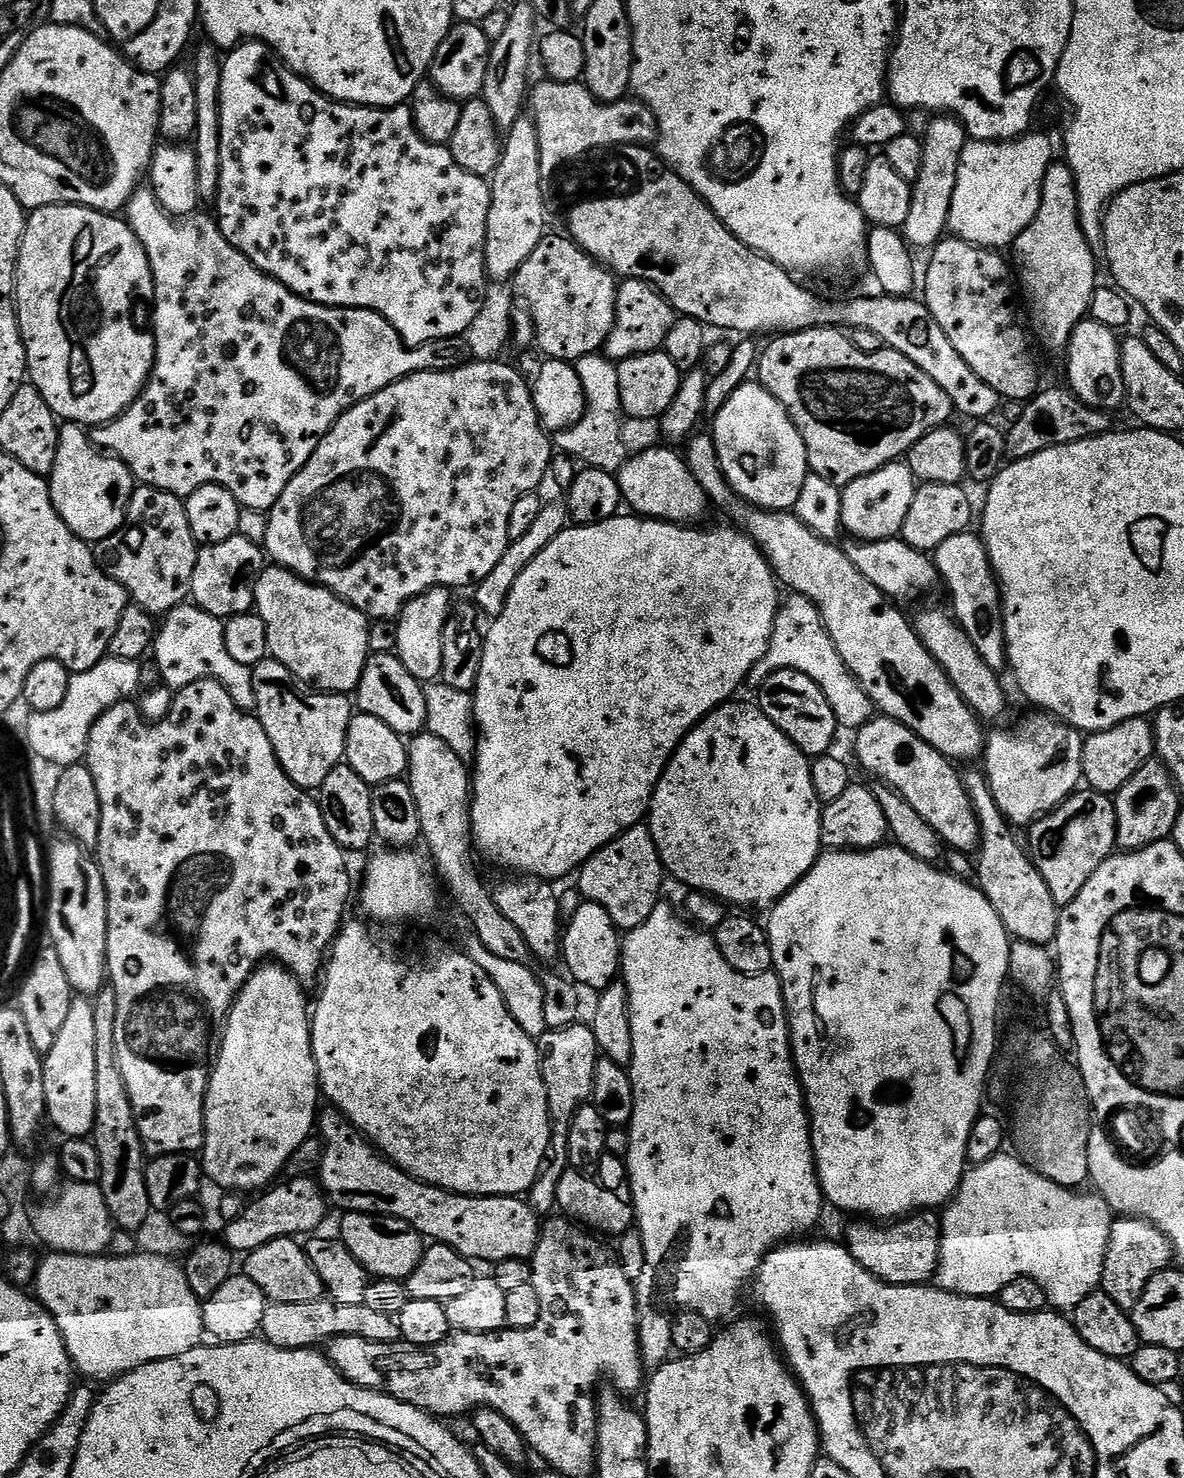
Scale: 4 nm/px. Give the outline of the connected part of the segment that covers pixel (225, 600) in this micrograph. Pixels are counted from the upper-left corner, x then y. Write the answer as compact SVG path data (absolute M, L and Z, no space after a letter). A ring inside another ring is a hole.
M239 534L226 542L205 544L197 551L191 603L216 617L247 616L254 608L254 585L266 567L266 553L261 545Z

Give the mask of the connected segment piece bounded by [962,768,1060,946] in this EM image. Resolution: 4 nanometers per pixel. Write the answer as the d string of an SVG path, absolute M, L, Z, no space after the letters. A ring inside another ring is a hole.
M978 768L965 771L962 779L979 824L980 841L974 856L975 883L986 894L990 906L998 910L998 918L1002 918L1002 926L1006 926L1013 941L1051 945L1058 930L1060 908L1054 902L1054 894L1050 894L1050 886L1046 886L1046 878L1042 878L1025 847L1018 844L1013 827L994 802L983 771Z

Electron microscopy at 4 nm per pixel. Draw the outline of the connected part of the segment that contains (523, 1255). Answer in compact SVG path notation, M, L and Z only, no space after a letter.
M325 1107L319 1113L318 1136L322 1141L318 1183L325 1197L333 1205L336 1203L344 1208L340 1210L345 1213L363 1212L401 1220L421 1237L448 1244L473 1262L527 1261L540 1241L542 1224L527 1199L519 1196L462 1196L432 1184L421 1184L379 1155L334 1107Z

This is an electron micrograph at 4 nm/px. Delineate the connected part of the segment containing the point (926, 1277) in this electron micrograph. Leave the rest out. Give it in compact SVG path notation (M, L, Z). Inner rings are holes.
M913 1214L895 1222L856 1222L848 1228L848 1253L874 1278L887 1284L927 1285L940 1265L940 1216Z

